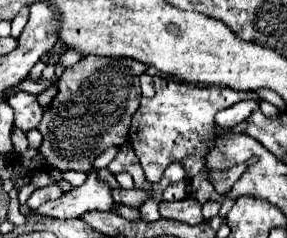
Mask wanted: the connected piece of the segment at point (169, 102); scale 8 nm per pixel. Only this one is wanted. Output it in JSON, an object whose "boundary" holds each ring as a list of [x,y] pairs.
{"boundary":[[[154,76],[154,86],[154,98],[140,100],[140,108],[132,116],[128,134],[140,166],[144,168],[144,174],[150,182],[158,182],[164,168],[174,160],[184,164],[188,178],[200,174],[204,170],[204,158],[216,138],[214,114],[242,100],[260,102],[260,96],[256,92],[236,92],[226,86],[194,86],[186,82],[166,80],[160,76]]]}

